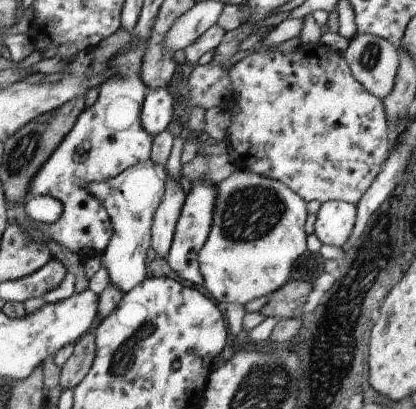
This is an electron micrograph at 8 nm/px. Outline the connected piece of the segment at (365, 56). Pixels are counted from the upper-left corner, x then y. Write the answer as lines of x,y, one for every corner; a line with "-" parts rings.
355,33
341,57
347,62
355,81
371,95
381,100
391,91
399,54
386,39

